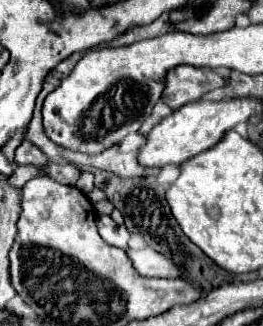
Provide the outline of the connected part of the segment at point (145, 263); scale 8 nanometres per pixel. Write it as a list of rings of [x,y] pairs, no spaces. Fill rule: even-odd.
[[[145,247],[141,251],[127,249],[127,255],[131,257],[135,271],[143,277],[163,277],[163,279],[181,279],[183,269],[179,269],[171,259],[165,255],[159,255],[155,249]]]

